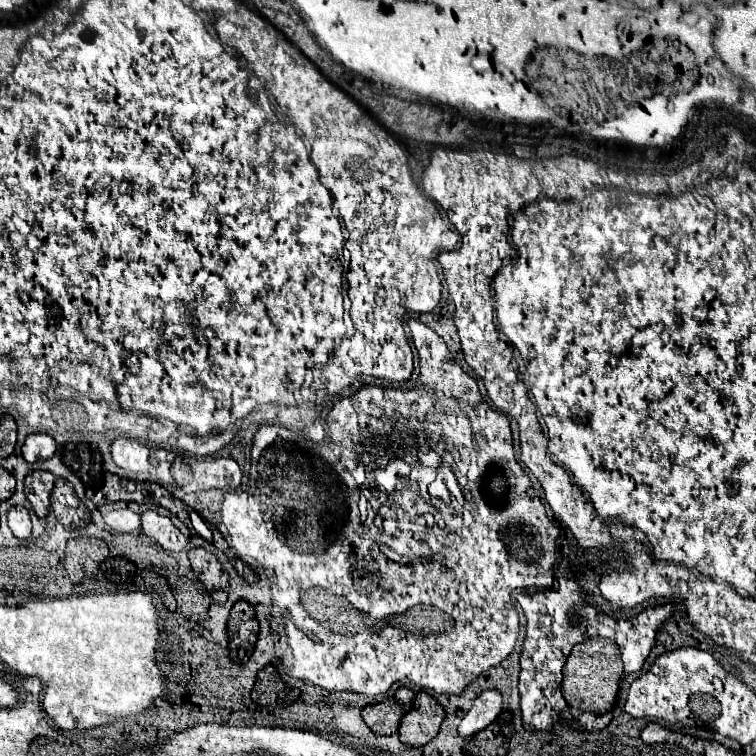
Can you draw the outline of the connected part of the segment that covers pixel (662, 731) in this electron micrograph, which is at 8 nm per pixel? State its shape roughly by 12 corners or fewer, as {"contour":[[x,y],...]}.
{"contour":[[648,723],[640,733],[648,745],[668,743],[668,729]]}

